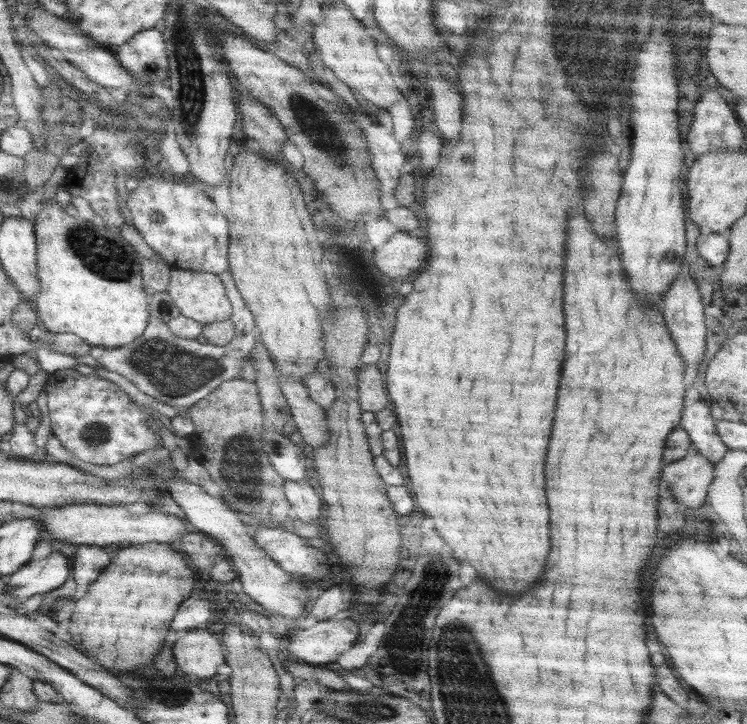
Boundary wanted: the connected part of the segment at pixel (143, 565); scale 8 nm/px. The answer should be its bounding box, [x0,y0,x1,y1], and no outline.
[68,544,192,677]

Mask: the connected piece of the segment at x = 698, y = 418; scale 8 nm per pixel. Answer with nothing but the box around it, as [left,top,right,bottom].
[678,400,729,465]

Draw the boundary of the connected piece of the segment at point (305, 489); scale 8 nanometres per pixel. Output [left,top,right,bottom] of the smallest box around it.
[283,478,324,523]

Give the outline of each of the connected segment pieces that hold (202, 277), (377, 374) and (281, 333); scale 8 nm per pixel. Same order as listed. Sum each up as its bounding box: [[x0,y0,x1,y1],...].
[[166,269,232,325],[357,365,388,413],[225,150,332,453]]

